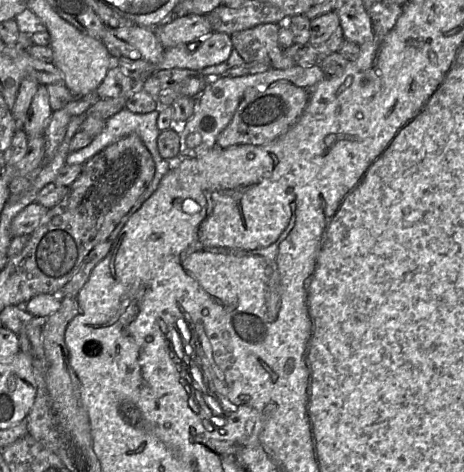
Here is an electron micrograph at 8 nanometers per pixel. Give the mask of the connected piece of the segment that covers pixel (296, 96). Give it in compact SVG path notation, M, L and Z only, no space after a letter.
M277 81L265 89L250 89L240 101L231 122L219 134L217 148L234 145L264 145L287 132L304 112L309 90L290 82Z

